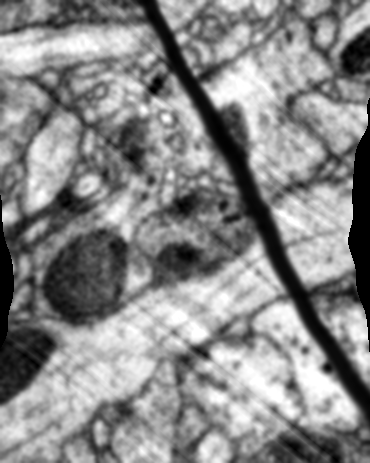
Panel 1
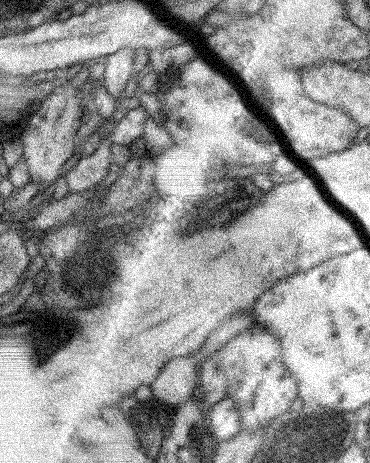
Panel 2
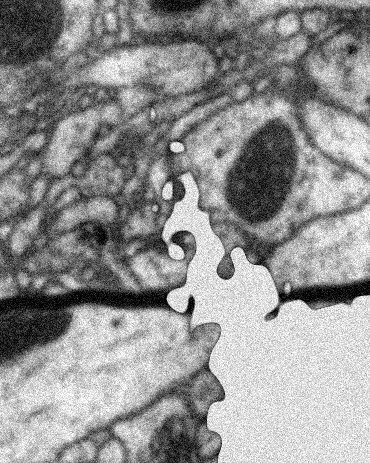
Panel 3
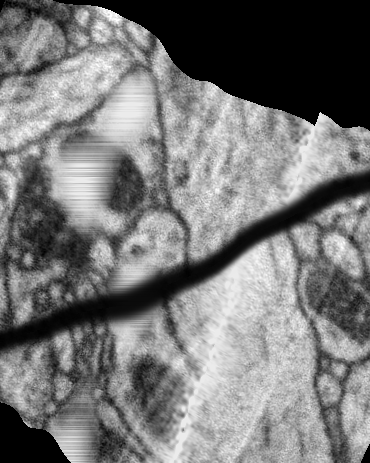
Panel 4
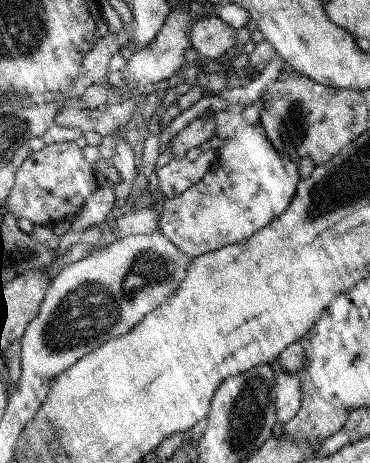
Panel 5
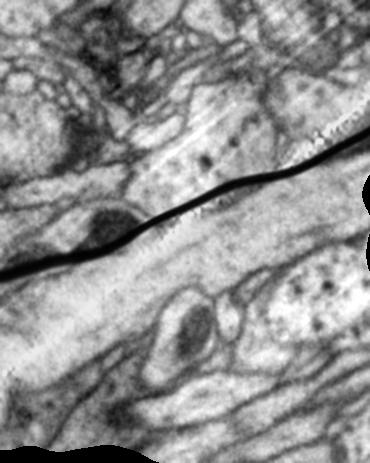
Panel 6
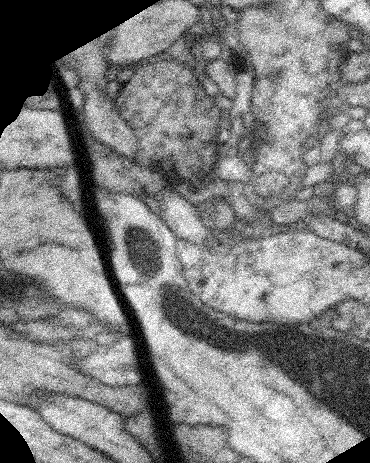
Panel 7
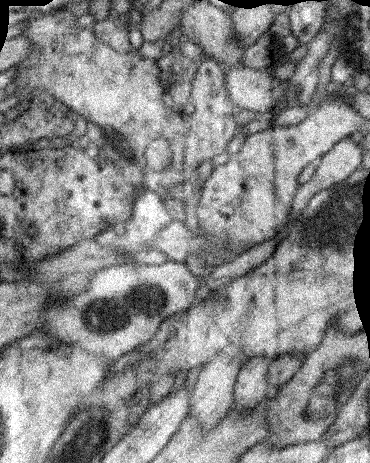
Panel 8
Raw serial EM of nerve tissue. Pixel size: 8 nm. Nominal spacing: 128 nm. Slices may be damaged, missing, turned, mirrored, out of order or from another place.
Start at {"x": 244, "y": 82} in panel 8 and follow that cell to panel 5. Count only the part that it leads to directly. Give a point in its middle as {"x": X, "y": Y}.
{"x": 211, "y": 38}

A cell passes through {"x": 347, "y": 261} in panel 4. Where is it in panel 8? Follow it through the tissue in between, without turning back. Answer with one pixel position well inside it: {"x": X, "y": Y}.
{"x": 252, "y": 388}

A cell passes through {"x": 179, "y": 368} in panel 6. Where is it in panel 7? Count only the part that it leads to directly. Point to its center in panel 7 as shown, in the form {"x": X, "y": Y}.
{"x": 125, "y": 363}

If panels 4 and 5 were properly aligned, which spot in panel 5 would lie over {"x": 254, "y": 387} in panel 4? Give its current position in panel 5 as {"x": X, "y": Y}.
{"x": 126, "y": 385}

